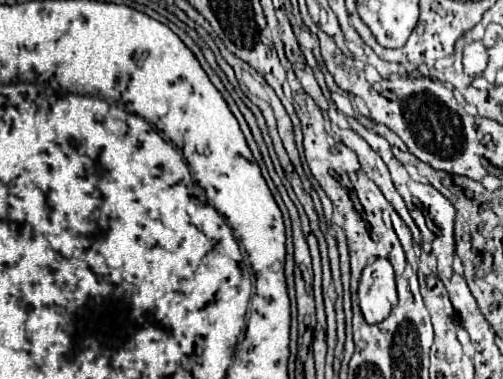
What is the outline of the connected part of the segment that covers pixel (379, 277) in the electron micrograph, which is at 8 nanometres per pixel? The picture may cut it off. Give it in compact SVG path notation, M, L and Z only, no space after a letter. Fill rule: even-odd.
M378 258L364 268L358 286L358 300L362 316L368 324L378 324L390 314L392 304L396 304L398 296L394 270L388 260Z

